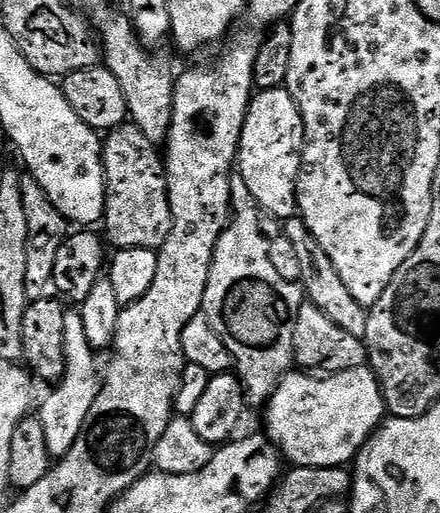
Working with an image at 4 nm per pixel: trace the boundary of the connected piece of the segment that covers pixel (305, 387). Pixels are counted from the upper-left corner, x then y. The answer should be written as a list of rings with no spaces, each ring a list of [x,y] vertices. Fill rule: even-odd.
[[[366,365],[352,370],[338,370],[335,374],[312,376],[307,372],[284,373],[282,382],[272,393],[265,406],[267,411],[266,437],[288,463],[296,466],[342,466],[355,461],[355,455],[363,447],[376,426],[385,418],[383,392],[374,370]]]

